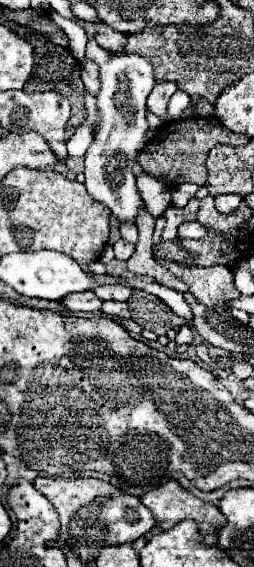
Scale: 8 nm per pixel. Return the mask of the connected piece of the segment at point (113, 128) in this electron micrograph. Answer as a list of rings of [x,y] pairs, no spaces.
[[[88,39],[86,59],[92,59],[100,67],[100,91],[96,95],[98,123],[92,145],[84,155],[84,185],[88,193],[104,203],[120,221],[134,221],[144,201],[136,191],[136,177],[132,165],[144,143],[148,141],[146,121],[146,97],[156,85],[154,67],[148,59],[132,53],[110,53],[100,49],[96,39]]]

